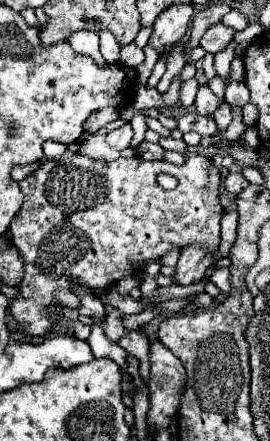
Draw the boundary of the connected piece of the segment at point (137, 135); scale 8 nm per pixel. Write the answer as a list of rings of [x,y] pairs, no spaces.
[[[136,113],[131,120],[131,126],[133,127],[133,143],[131,147],[137,147],[143,140],[147,128],[146,116],[141,113]]]

